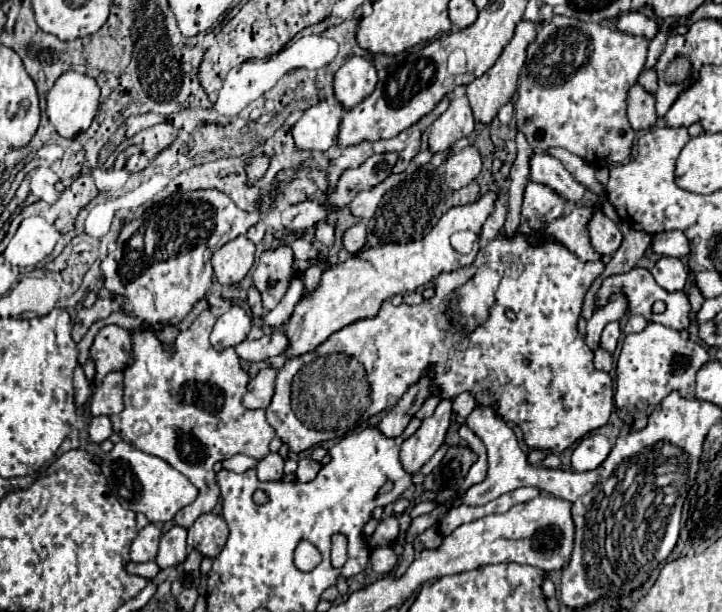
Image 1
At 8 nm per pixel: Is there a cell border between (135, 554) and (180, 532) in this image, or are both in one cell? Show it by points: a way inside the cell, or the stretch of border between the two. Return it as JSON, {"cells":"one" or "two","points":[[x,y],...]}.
{"cells":"two","points":[[155,561],[156,557],[158,556],[160,541],[164,530]]}

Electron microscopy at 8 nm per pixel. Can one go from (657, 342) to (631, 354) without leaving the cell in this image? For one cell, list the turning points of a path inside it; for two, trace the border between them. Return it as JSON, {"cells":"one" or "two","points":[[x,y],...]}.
{"cells":"one","points":[[643,347]]}

